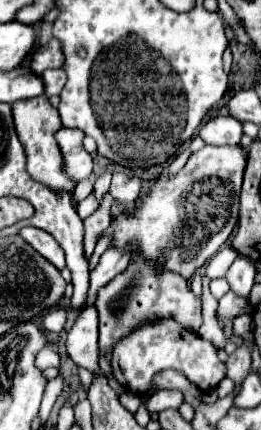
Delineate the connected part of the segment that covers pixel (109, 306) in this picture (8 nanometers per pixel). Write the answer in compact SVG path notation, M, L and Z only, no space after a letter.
M139 252L131 258L129 266L121 274L117 274L97 292L95 308L99 312L99 368L103 370L109 385L118 396L124 388L114 377L111 367L112 352L117 342L135 332L139 326L165 318L173 318L191 332L197 332L203 322L201 298L191 292L189 282L179 272L167 270L159 260L145 258Z

